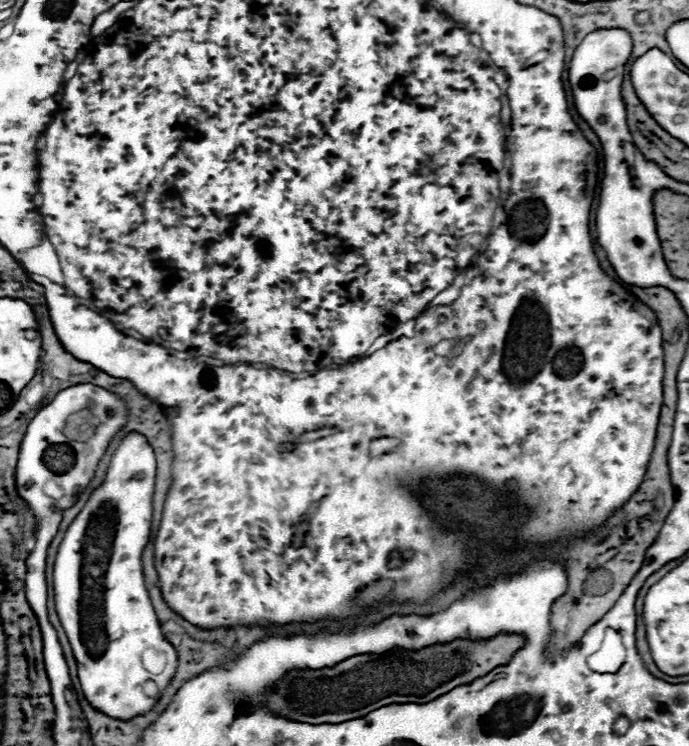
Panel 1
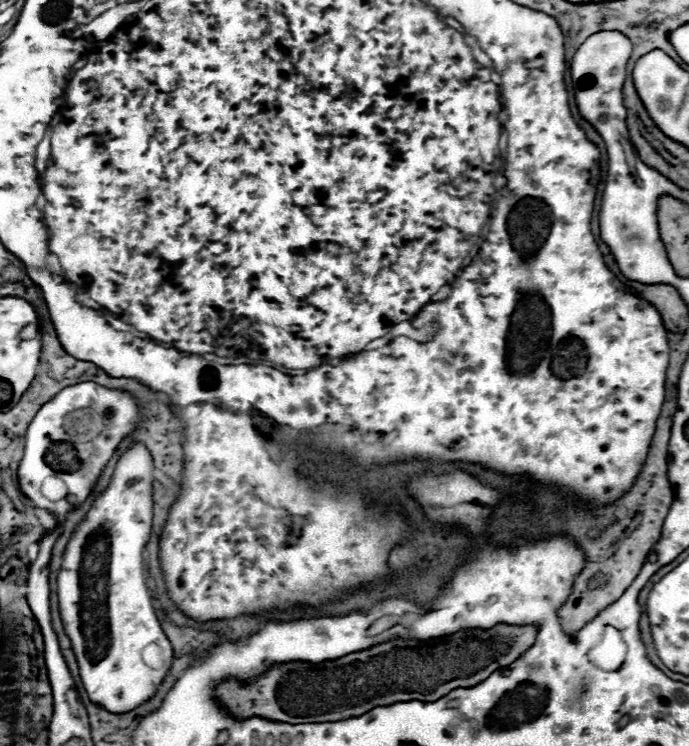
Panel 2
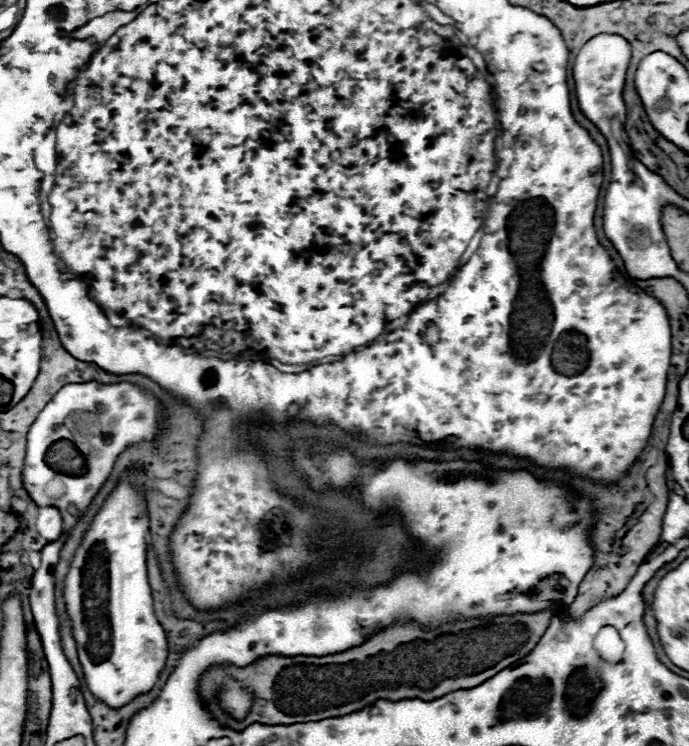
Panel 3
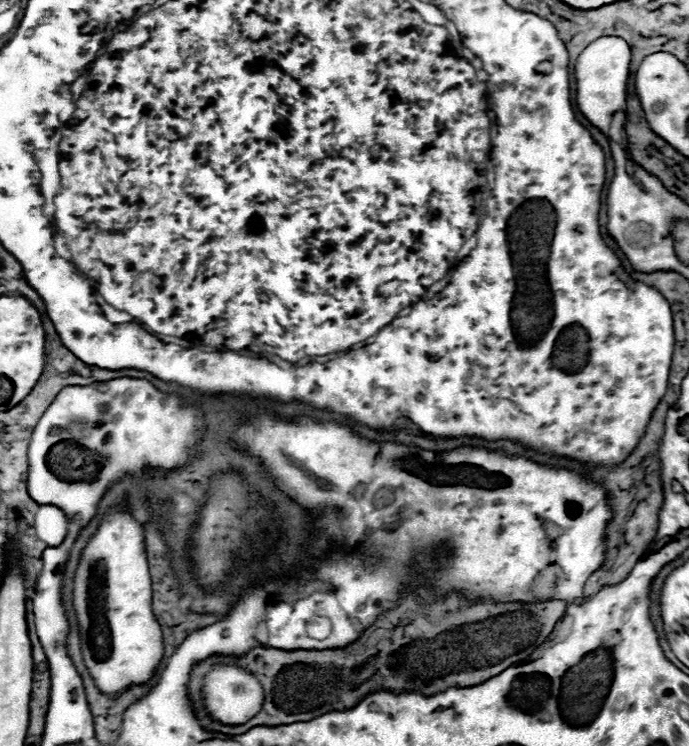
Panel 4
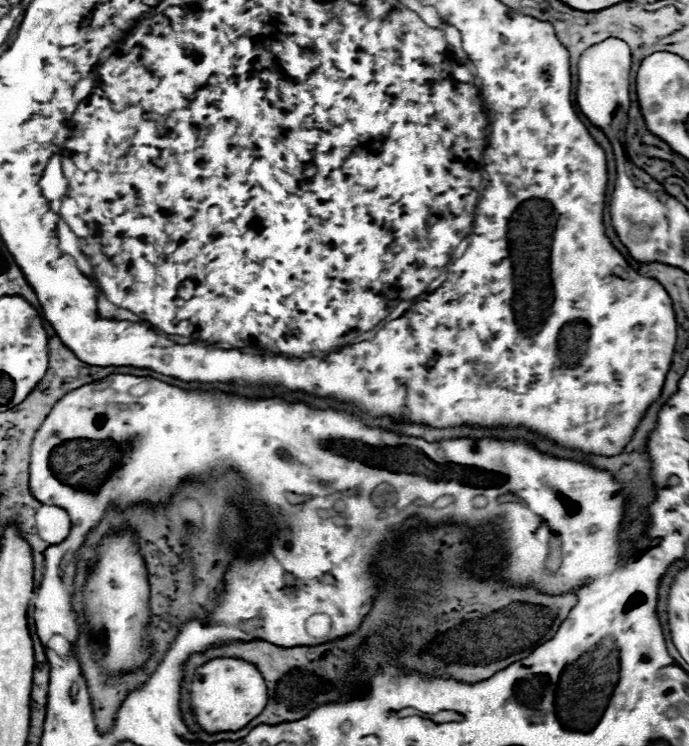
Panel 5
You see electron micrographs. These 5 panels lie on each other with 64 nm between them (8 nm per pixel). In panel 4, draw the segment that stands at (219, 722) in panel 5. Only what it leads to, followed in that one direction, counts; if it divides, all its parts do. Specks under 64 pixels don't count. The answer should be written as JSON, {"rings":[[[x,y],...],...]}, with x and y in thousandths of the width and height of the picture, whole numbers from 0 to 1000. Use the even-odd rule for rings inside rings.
{"rings":[[[313,893],[296,912],[296,944],[305,962],[325,971],[354,971],[363,960],[374,957],[374,949],[380,949],[380,922],[369,906],[354,903],[343,893]]]}

